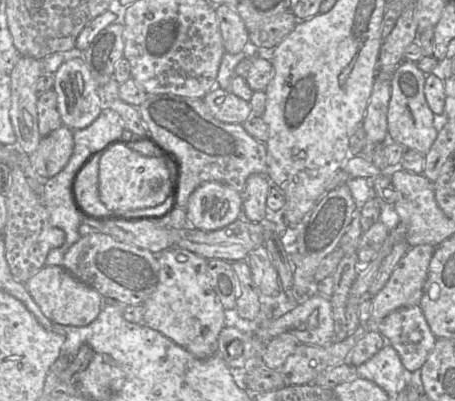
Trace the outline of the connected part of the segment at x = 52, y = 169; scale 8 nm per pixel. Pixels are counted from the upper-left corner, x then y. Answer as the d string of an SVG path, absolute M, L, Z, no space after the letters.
M61 125L41 138L37 149L29 155L31 165L40 178L53 177L66 166L73 147L73 131Z

